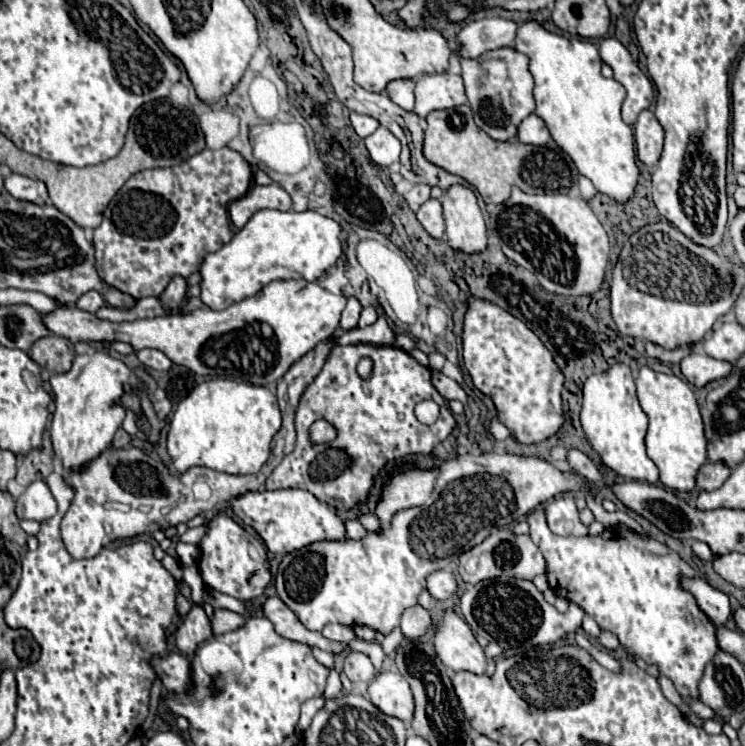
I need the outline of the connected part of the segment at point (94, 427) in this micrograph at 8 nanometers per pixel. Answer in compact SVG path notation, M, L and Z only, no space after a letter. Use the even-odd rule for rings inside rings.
M90 351L76 355L70 371L50 377L56 411L48 433L54 455L60 459L64 471L80 473L90 461L100 457L112 445L112 437L126 415L122 407L112 403L124 393L122 385L128 381L130 373L132 371L122 361L112 359L108 353Z

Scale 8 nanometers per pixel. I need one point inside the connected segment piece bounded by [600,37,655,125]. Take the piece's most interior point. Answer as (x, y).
(639, 89)

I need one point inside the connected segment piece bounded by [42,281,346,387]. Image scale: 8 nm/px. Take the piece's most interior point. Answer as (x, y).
(256, 340)

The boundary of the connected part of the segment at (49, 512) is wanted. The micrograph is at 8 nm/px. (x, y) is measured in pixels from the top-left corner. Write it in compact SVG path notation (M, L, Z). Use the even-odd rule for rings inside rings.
M38 479L26 487L26 491L16 499L16 515L20 519L44 521L54 517L56 501L44 479Z

